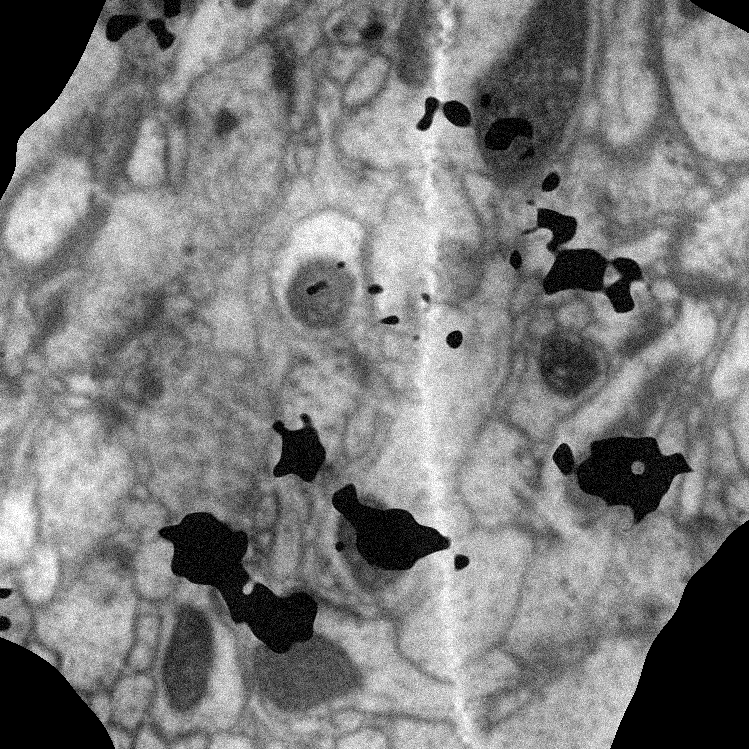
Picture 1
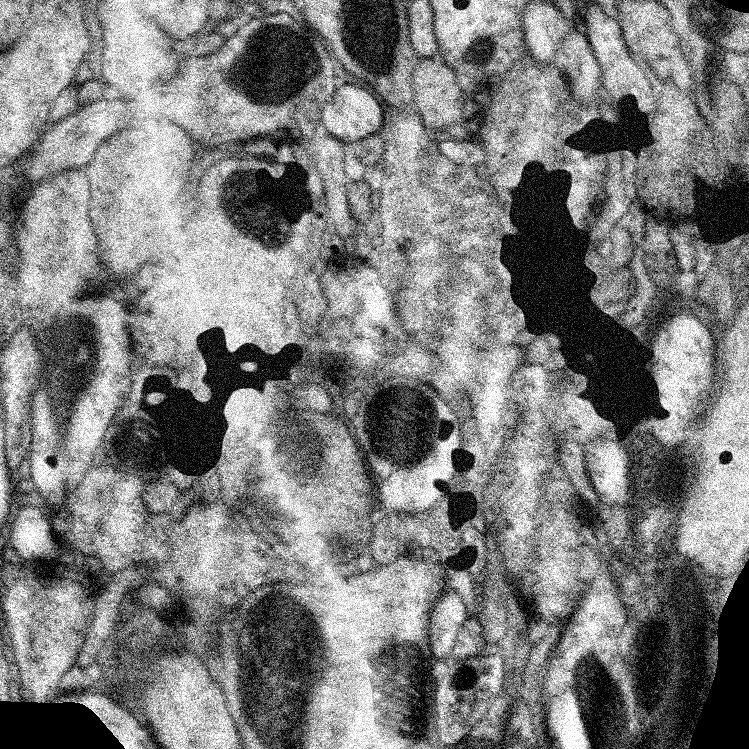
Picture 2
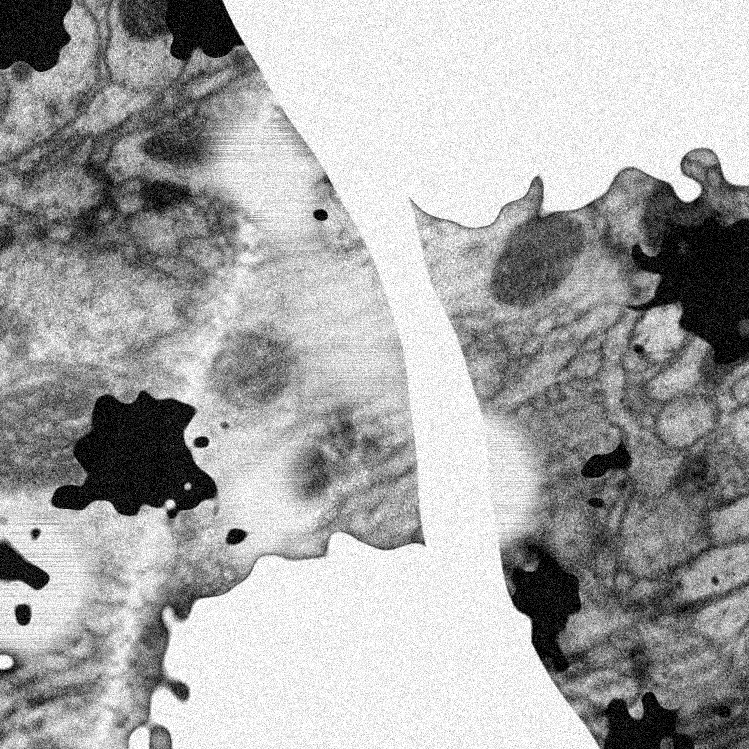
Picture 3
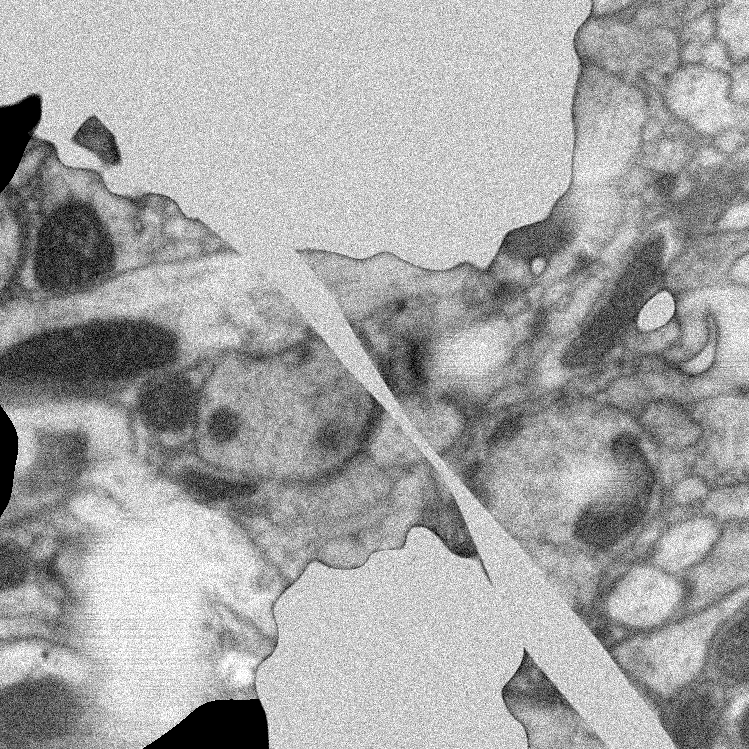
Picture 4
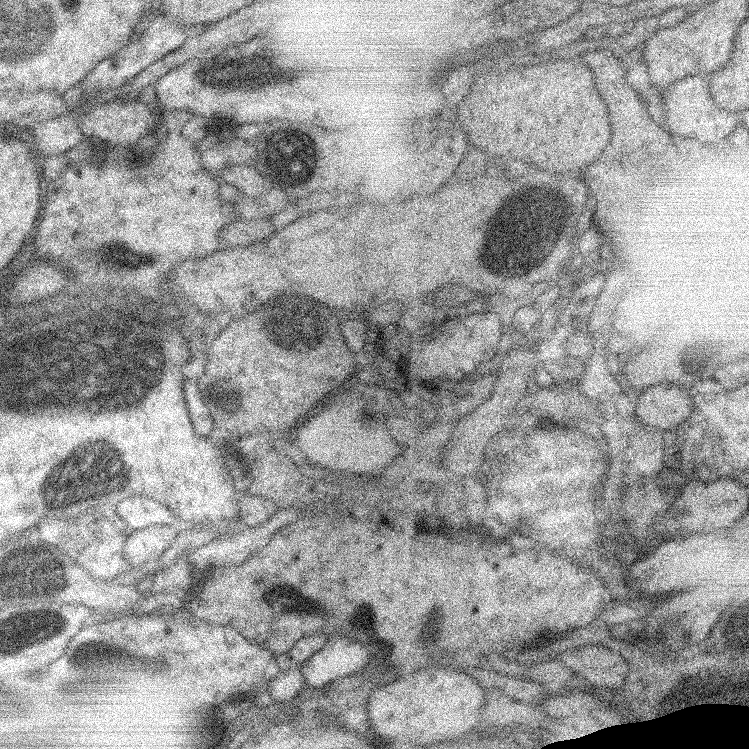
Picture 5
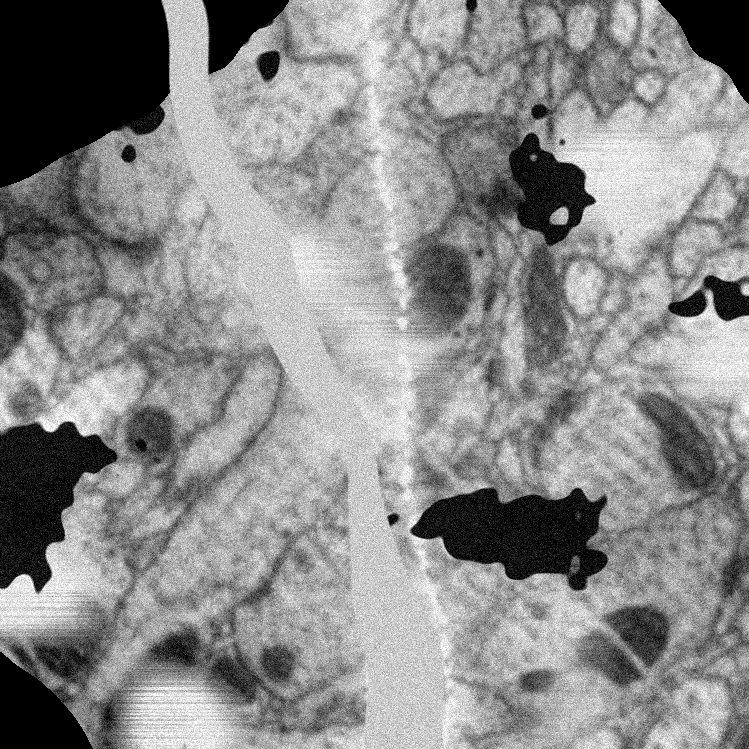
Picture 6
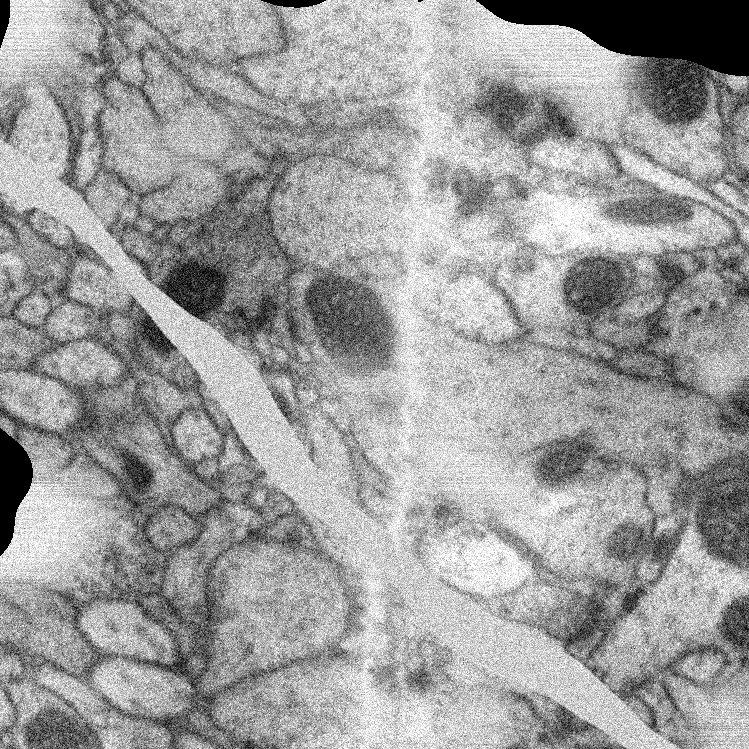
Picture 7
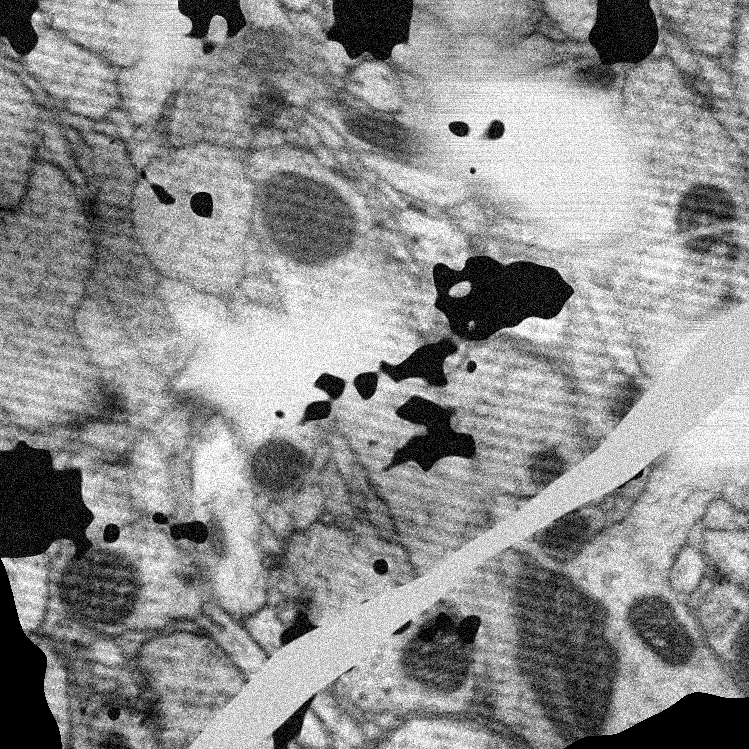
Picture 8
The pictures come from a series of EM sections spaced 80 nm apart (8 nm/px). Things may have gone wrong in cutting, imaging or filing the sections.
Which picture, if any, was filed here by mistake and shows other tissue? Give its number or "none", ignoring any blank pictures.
none

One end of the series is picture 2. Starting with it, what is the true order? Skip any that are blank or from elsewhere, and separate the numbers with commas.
2, 1, 3, 5, 7, 8, 6, 4

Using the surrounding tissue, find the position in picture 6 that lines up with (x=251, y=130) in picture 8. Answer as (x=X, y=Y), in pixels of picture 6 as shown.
(x=485, y=201)

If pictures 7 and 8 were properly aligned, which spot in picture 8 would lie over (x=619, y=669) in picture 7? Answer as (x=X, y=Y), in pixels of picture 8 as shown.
(x=688, y=479)

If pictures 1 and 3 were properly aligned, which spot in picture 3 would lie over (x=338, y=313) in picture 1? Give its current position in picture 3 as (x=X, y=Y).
(x=309, y=452)

